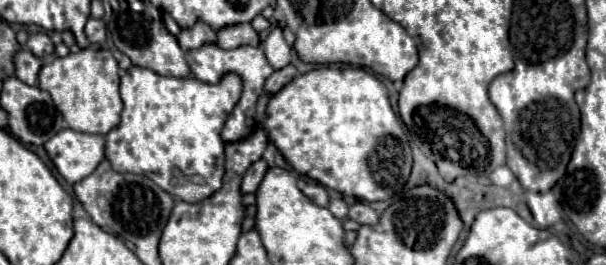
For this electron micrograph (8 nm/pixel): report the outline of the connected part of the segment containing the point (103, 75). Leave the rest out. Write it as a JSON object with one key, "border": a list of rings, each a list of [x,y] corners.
{"border":[[[87,47],[67,57],[55,57],[39,71],[39,87],[45,89],[71,129],[107,135],[119,125],[123,101],[119,97],[119,65],[109,49]]]}

